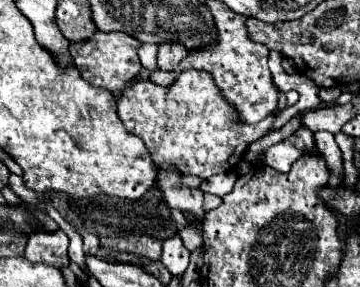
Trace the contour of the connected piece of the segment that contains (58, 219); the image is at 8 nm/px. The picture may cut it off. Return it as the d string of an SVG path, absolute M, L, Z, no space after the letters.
M49 203L49 213L53 220L59 225L69 237L68 255L71 262L78 263L81 269L85 267L85 253L83 250L82 237L73 229L68 221L61 217L60 213Z

